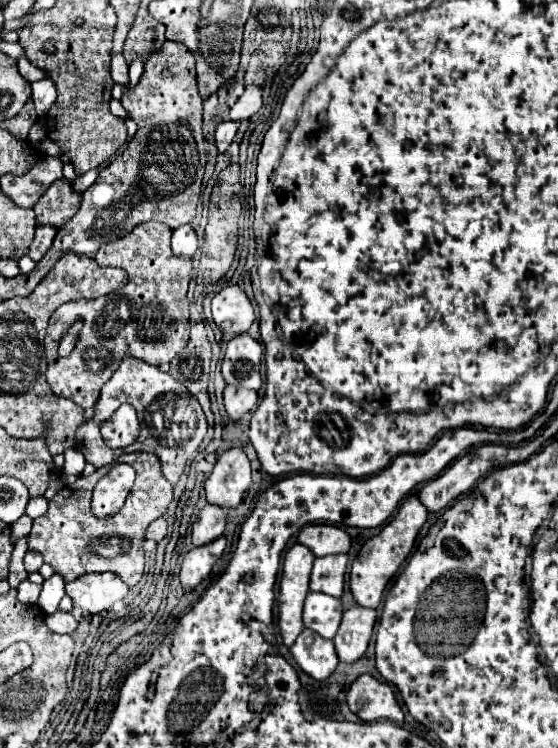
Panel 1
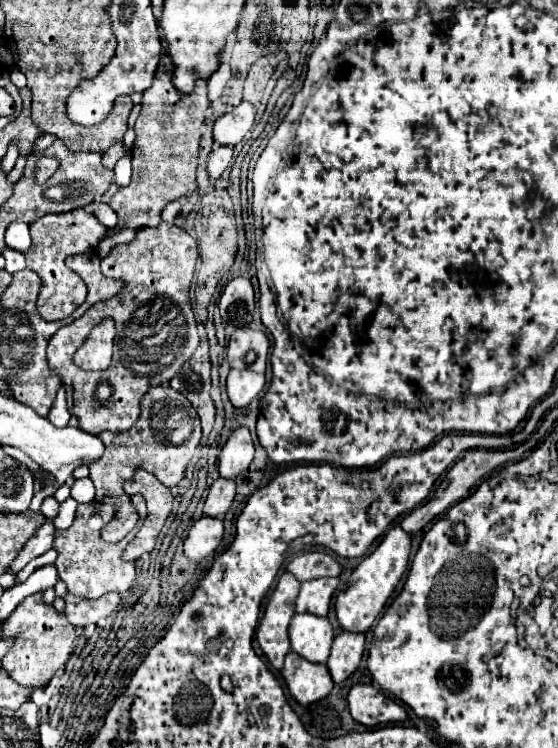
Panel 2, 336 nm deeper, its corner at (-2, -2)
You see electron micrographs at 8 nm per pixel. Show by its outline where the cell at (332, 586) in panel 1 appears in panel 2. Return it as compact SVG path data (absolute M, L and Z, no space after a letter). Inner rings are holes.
M318 578L312 582L304 582L296 598L296 612L326 616L336 586L338 586L338 578Z

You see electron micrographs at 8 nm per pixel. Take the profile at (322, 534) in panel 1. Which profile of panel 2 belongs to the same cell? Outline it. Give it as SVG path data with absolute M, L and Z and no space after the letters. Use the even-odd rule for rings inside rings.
M310 552L310 554L300 554L296 556L286 570L296 576L298 582L308 582L314 578L330 578L340 574L340 564L336 558L320 552Z

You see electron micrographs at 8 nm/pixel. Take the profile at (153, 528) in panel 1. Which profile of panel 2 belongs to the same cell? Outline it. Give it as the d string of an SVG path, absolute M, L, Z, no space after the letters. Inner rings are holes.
M136 470L132 480L124 482L124 490L128 496L142 494L148 504L148 516L144 520L144 526L140 528L140 534L136 534L136 538L124 548L122 554L126 562L134 562L142 554L154 550L156 538L172 510L174 498L170 494L170 488L166 488L154 474L146 470Z

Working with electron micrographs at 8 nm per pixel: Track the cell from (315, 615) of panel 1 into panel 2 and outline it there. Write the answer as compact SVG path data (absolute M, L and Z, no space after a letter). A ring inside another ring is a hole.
M296 614L288 626L290 650L314 664L324 664L330 654L334 630L328 618Z

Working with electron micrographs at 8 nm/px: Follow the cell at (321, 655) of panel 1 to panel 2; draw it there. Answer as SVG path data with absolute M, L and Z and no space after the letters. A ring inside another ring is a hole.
M294 652L286 656L282 676L286 680L292 698L300 706L310 706L312 702L326 698L334 686L324 664L306 662Z

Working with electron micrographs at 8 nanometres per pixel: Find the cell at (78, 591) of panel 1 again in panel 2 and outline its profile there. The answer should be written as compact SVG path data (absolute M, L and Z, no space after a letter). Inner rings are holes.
M68 592L64 596L64 602L66 602L64 614L70 620L70 624L86 626L86 624L96 624L100 618L106 618L108 614L112 614L120 604L120 596L110 592L96 600L88 600L88 598L78 598Z

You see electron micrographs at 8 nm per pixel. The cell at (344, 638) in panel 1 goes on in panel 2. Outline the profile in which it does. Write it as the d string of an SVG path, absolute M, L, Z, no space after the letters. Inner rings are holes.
M342 632L340 636L334 638L326 666L336 684L344 682L360 666L362 652L364 652L364 634Z

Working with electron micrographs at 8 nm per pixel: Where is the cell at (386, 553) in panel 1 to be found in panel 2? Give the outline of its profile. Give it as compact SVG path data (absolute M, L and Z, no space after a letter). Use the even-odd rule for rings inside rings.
M394 526L388 530L384 540L378 544L378 548L370 556L366 556L360 562L360 566L352 572L348 590L338 592L336 618L342 630L366 632L374 624L378 614L384 610L388 598L392 596L396 584L400 582L402 574L406 572L408 560L410 560L410 536L400 526Z

